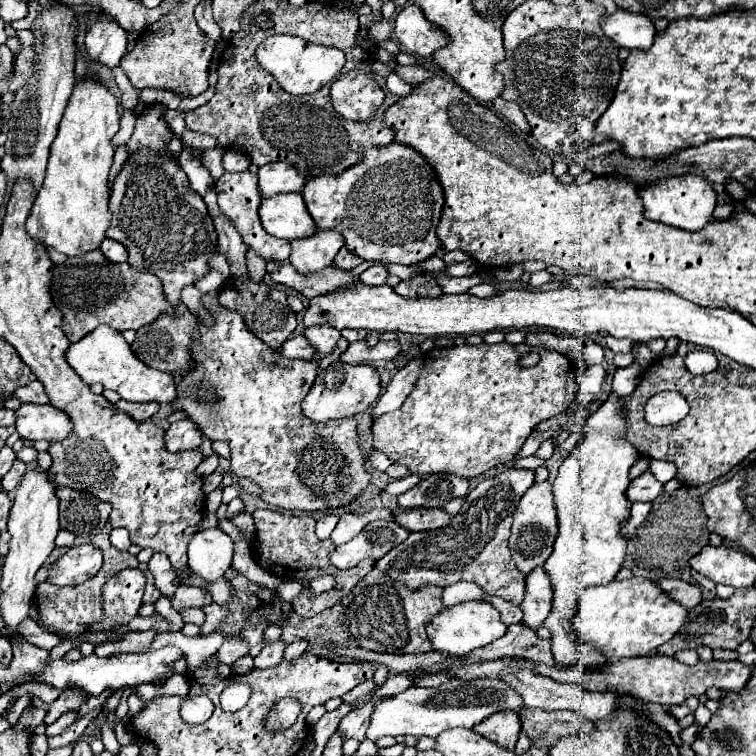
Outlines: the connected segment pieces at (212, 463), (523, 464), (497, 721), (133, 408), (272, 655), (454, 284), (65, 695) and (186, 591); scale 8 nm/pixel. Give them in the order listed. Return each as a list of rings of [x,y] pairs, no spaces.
[[[212,454],[212,456],[204,458],[204,462],[200,462],[200,466],[196,468],[196,474],[200,474],[200,478],[208,478],[218,465],[219,457],[216,454]]]
[[[528,456],[528,458],[522,458],[522,460],[516,460],[512,464],[512,468],[524,468],[524,470],[536,470],[538,466],[542,466],[544,460],[542,458],[536,458],[536,456]]]
[[[504,710],[500,714],[492,714],[492,718],[486,718],[484,722],[476,724],[476,732],[480,732],[482,736],[506,746],[506,748],[514,748],[516,740],[518,740],[518,732],[520,732],[520,718],[516,712],[512,710]]]
[[[126,400],[116,402],[118,410],[124,410],[126,414],[130,414],[134,420],[150,420],[156,412],[158,412],[158,404],[156,402],[148,402],[148,404],[132,404]]]
[[[278,640],[278,642],[272,642],[268,646],[262,648],[262,652],[254,658],[254,666],[260,668],[260,670],[266,670],[266,668],[276,668],[280,662],[282,662],[282,654],[284,654],[284,642]]]
[[[440,274],[438,276],[438,284],[444,288],[446,294],[462,294],[462,292],[468,292],[472,286],[480,284],[480,276],[474,274],[474,276],[466,276],[466,278],[452,278],[452,276],[446,276],[446,274]]]
[[[66,688],[66,690],[62,690],[62,694],[50,704],[44,722],[46,722],[46,724],[52,724],[52,722],[58,720],[64,712],[68,712],[68,710],[78,710],[86,698],[88,698],[88,692],[84,692],[84,690],[78,690],[78,688],[72,688],[72,690]]]
[[[178,586],[176,594],[170,598],[172,608],[176,612],[182,612],[186,608],[204,608],[208,604],[212,604],[212,596],[204,594],[204,590],[196,588],[196,586]]]

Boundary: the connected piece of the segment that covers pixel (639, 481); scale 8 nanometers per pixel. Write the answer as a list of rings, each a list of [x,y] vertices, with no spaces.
[[[646,470],[644,474],[640,474],[638,478],[634,478],[630,482],[626,494],[632,502],[650,502],[662,492],[662,488],[664,488],[664,484],[658,482],[650,470]]]

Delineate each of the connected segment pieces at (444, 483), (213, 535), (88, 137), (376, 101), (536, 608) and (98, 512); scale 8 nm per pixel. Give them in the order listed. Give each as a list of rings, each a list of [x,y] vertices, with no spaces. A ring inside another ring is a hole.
[[[440,472],[430,474],[422,478],[420,484],[416,484],[412,490],[398,496],[398,508],[410,510],[410,508],[442,508],[448,500],[464,496],[468,490],[468,480]]]
[[[208,528],[194,534],[188,544],[188,566],[206,582],[216,582],[232,566],[232,538],[220,528]]]
[[[94,80],[74,86],[58,136],[52,142],[46,176],[28,214],[26,230],[44,248],[54,248],[66,256],[80,256],[98,250],[110,226],[108,174],[112,168],[112,138],[120,128],[118,98]]]
[[[352,70],[342,74],[330,88],[332,106],[348,120],[368,120],[384,100],[382,88],[364,72]]]
[[[538,566],[526,576],[526,596],[524,602],[520,604],[524,612],[522,622],[532,628],[542,626],[542,622],[548,618],[552,610],[552,602],[554,602],[552,582],[548,578],[548,572],[542,566]]]
[[[58,488],[56,496],[60,500],[60,530],[74,532],[80,538],[92,538],[108,522],[108,502],[70,488]]]

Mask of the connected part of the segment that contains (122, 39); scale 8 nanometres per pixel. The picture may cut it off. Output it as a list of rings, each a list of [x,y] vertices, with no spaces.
[[[98,20],[86,32],[86,50],[90,60],[114,68],[126,54],[126,30],[114,20]]]

